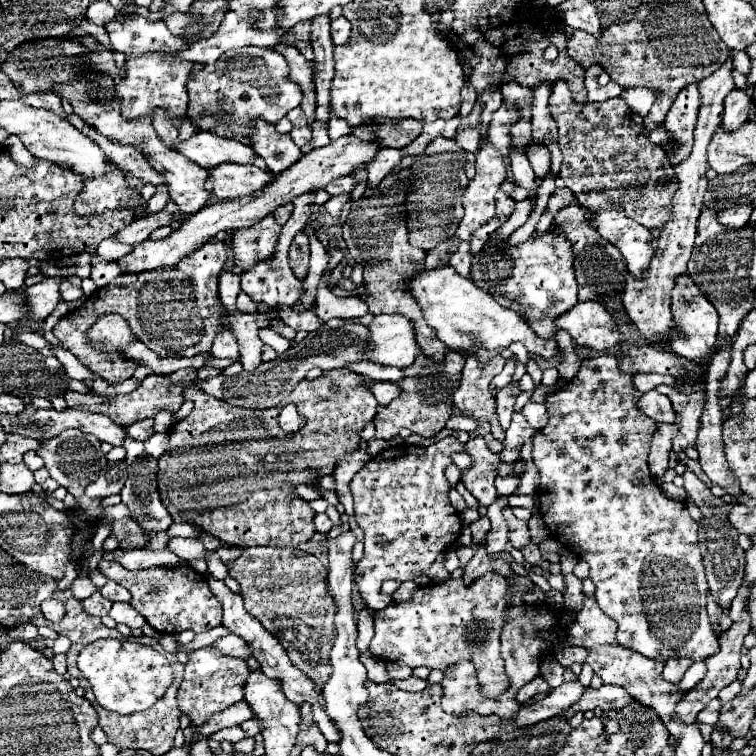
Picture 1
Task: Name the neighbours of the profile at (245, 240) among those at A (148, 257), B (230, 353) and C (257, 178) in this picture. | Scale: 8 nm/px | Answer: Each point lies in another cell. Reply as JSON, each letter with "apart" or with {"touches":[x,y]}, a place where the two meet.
{"A":{"touches":[250,225]},"B":"apart","C":"apart"}

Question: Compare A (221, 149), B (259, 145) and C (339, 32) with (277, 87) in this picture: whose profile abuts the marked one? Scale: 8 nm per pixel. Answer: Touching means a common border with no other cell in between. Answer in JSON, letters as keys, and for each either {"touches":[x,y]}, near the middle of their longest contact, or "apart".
{"A":{"touches":[215,134]},"B":{"touches":[260,119]},"C":"apart"}

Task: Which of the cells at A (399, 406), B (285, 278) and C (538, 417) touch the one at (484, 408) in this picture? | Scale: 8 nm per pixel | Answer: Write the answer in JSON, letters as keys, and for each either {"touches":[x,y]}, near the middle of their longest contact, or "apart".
{"A":{"touches":[459,380]},"B":"apart","C":"apart"}

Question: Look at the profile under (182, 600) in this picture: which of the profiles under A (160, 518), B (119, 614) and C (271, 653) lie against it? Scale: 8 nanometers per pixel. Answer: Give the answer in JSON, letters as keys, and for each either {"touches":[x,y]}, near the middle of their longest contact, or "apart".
{"A":"apart","B":{"touches":[138,612]},"C":{"touches":[215,597]}}

